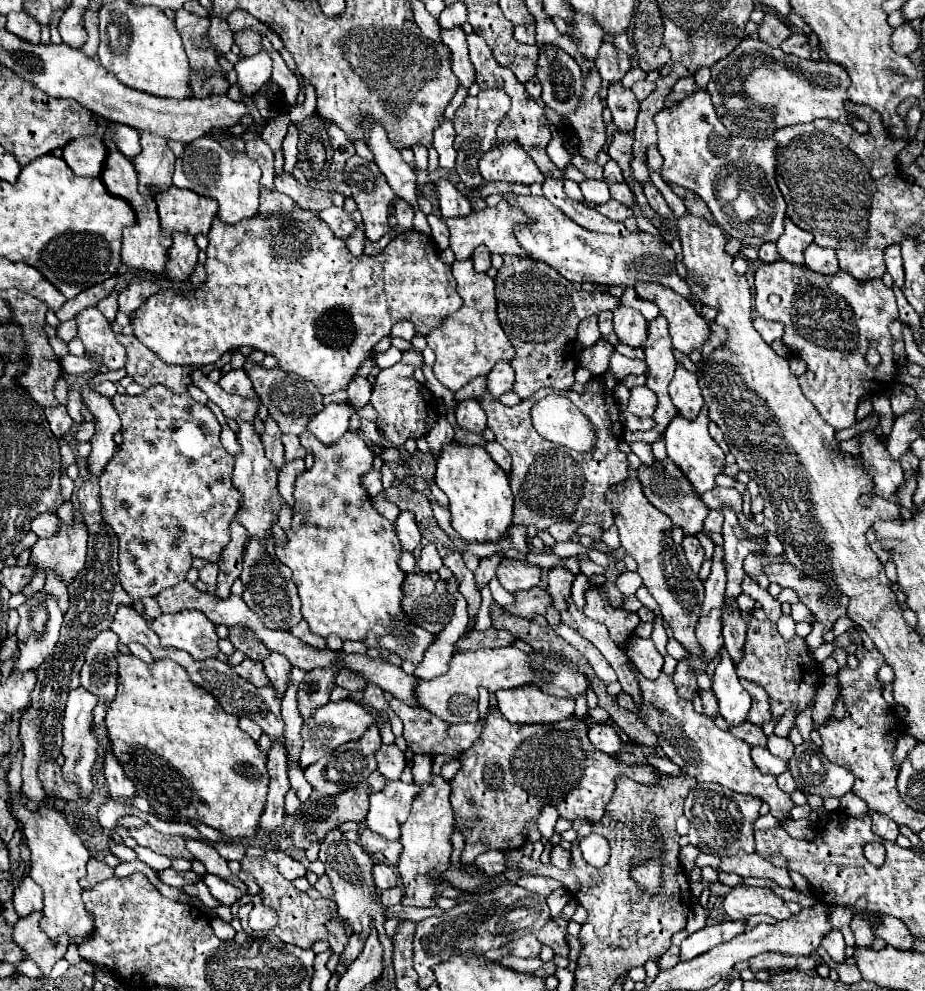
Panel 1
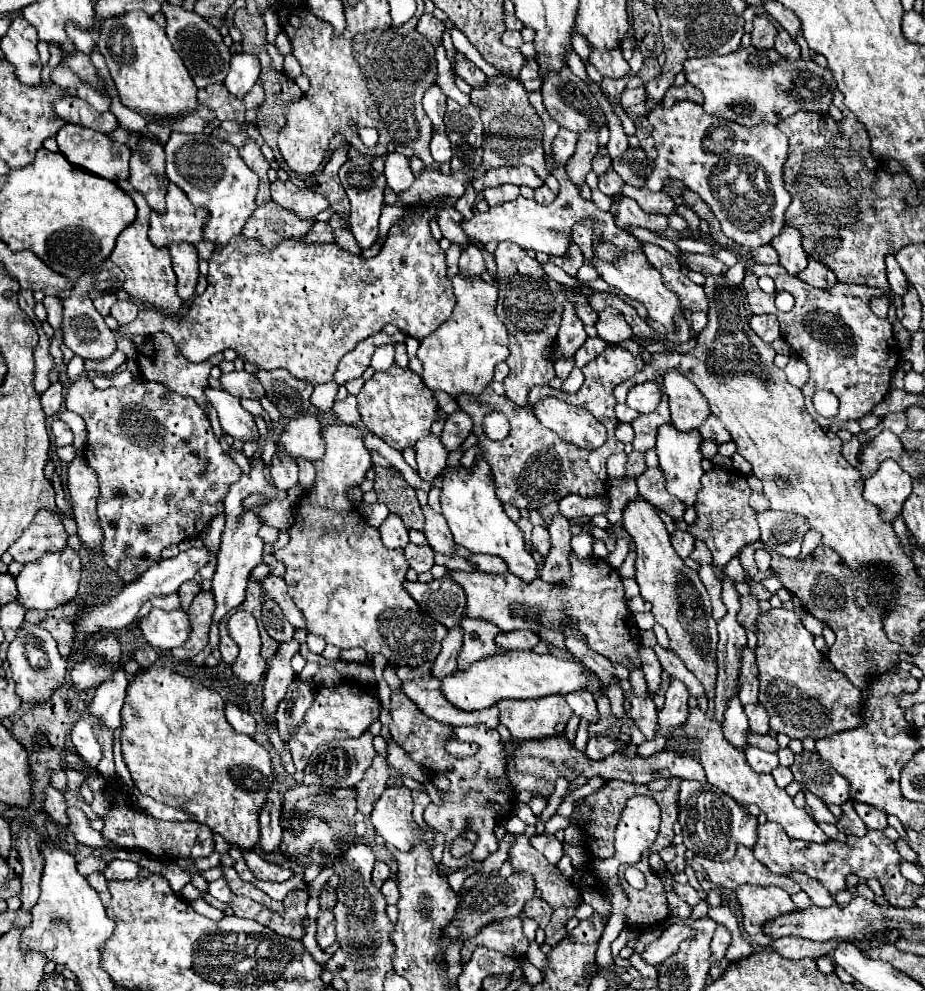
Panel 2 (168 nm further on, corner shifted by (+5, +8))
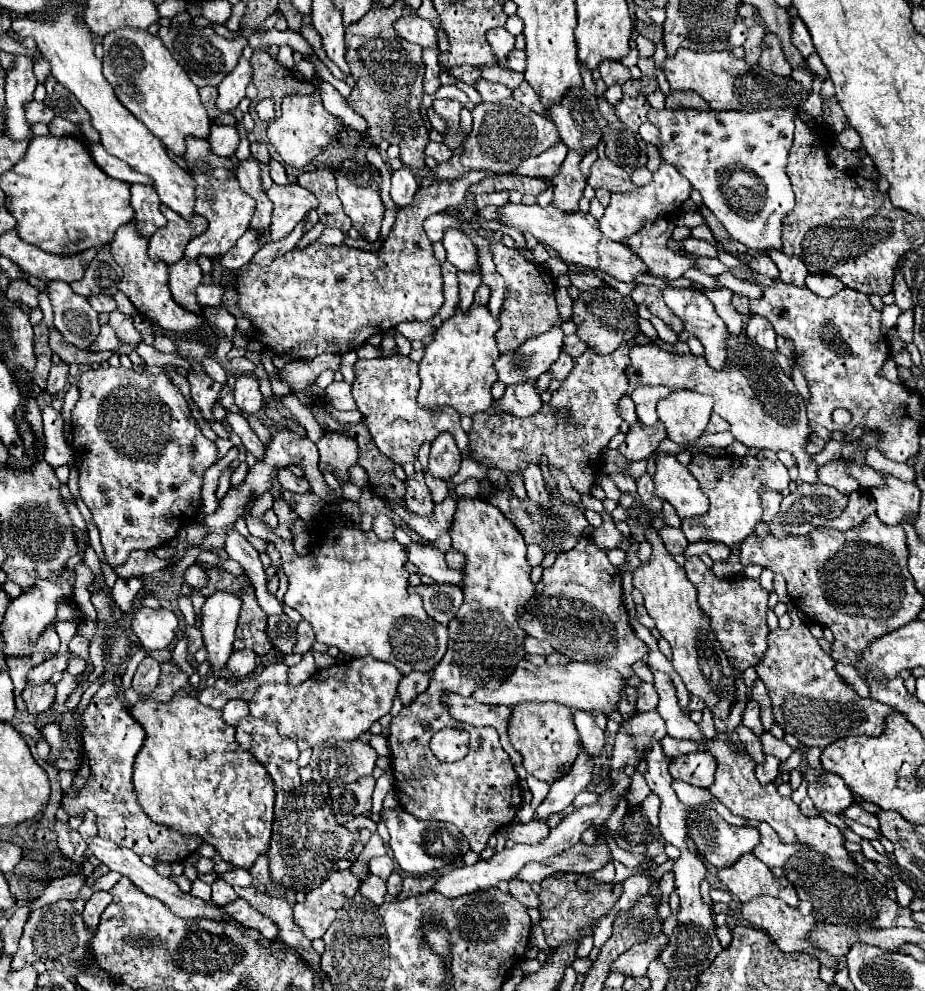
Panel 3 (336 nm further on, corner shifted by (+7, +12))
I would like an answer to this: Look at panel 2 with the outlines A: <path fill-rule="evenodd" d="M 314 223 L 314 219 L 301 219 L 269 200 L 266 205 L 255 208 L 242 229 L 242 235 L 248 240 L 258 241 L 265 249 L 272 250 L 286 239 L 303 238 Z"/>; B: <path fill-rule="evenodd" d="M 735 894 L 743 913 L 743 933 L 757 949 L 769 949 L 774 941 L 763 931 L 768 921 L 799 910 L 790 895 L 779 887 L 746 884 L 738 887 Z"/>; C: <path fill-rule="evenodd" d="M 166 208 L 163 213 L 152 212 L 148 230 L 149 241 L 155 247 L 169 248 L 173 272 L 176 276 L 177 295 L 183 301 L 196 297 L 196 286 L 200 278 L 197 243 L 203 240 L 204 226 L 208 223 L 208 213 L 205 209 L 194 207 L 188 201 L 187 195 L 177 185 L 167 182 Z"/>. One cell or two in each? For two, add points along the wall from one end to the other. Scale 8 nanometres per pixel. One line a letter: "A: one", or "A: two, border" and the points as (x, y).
A: one
B: one
C: two, border (195, 246), (187, 242), (174, 242), (169, 247)

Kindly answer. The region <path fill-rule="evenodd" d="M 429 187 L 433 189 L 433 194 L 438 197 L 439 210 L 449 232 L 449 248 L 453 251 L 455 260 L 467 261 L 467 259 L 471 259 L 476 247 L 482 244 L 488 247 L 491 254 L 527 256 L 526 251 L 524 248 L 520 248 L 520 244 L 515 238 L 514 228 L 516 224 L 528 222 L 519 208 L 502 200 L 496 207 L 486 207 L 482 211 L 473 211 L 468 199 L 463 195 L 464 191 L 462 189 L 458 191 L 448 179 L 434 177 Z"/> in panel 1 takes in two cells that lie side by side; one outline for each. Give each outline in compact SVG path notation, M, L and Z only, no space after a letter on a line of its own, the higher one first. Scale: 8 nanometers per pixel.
M434 177L429 187L433 189L433 194L438 197L437 201L442 219L465 217L473 211L468 199L463 195L464 191L462 189L458 191L448 179L436 179Z
M503 200L496 207L486 207L482 211L472 211L465 217L450 217L444 220L449 232L449 248L453 251L455 260L458 261L471 259L476 247L482 244L488 247L491 254L527 256L524 248L520 248L514 232L516 224L526 222L528 219L519 208Z

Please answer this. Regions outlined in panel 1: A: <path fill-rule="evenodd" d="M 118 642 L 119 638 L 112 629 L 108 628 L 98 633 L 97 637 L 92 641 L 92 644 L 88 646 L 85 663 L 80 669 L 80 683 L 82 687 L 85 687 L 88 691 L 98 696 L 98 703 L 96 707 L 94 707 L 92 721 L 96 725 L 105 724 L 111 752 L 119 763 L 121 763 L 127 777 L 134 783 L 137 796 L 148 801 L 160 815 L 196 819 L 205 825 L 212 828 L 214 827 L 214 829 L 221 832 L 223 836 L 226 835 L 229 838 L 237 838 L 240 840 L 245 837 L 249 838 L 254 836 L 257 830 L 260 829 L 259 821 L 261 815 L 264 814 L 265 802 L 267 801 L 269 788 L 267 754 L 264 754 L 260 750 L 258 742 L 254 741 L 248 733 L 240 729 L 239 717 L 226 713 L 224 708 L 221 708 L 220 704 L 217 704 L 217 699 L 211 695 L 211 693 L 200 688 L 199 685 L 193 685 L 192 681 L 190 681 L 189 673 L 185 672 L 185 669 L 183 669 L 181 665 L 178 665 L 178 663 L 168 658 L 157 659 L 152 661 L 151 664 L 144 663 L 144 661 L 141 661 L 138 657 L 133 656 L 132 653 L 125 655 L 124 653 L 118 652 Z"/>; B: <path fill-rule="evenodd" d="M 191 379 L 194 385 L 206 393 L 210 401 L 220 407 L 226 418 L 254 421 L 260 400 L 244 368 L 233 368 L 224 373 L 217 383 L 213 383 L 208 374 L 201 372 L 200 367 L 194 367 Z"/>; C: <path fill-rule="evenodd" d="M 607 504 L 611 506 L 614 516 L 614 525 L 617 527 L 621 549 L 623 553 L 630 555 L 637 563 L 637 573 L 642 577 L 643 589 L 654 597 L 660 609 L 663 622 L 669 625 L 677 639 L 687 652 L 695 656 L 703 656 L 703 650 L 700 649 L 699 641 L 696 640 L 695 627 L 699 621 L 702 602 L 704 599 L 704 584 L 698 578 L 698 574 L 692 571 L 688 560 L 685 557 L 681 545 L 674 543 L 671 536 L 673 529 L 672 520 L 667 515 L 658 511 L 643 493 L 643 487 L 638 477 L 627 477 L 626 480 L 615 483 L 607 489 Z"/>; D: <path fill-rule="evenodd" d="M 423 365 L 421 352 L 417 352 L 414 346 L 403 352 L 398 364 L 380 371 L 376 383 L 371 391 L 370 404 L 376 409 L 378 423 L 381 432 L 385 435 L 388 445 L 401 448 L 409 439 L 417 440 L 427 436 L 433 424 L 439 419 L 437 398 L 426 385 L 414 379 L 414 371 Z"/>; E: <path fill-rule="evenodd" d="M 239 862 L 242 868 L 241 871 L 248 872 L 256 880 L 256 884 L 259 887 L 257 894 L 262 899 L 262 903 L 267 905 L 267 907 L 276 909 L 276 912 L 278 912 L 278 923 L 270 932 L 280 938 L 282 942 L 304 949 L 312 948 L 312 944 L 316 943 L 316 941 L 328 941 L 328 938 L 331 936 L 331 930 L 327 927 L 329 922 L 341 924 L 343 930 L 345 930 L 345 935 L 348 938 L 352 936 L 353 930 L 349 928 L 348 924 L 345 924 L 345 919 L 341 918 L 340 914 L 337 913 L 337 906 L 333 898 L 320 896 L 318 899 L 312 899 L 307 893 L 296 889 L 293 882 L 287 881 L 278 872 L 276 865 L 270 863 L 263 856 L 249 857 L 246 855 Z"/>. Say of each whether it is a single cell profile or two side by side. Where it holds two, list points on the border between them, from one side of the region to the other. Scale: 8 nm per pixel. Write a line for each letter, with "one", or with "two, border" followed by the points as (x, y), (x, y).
A: two, border (117, 651), (114, 657), (118, 666), (116, 690), (114, 696), (105, 705), (103, 723)
B: two, border (217, 384), (228, 392), (236, 392), (256, 398)
C: one
D: one
E: one

